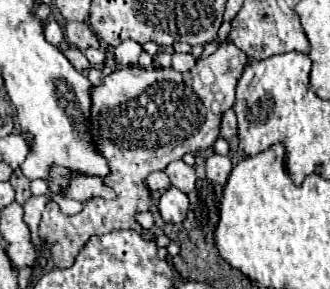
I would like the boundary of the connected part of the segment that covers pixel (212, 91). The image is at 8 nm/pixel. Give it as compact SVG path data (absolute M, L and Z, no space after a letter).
M226 43L220 45L210 57L200 57L196 65L188 73L178 73L172 67L168 69L140 69L140 67L126 67L110 73L104 79L104 85L92 89L92 125L94 125L94 139L98 145L98 151L110 161L110 167L114 169L112 175L104 179L106 185L110 185L116 191L114 201L104 199L90 199L86 201L86 207L78 215L62 215L58 205L54 201L46 203L46 209L42 213L40 223L40 237L48 243L50 255L56 267L72 267L80 249L84 249L86 241L94 235L104 235L120 229L136 229L144 237L154 239L150 231L144 231L136 221L136 211L148 211L152 207L150 191L144 183L144 177L152 171L162 171L170 161L182 159L184 153L190 151L204 151L214 145L214 141L220 135L220 119L226 109L234 105L234 89L236 83L248 63L248 57L244 51L236 49L236 45Z

